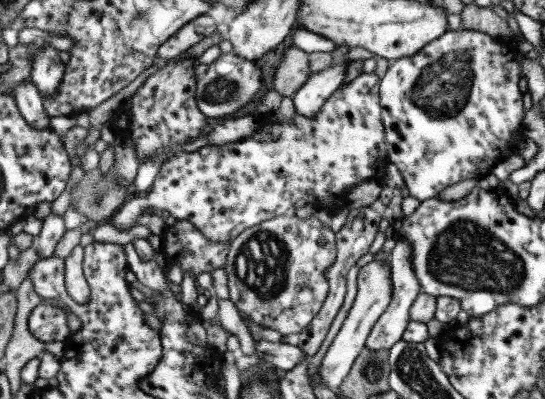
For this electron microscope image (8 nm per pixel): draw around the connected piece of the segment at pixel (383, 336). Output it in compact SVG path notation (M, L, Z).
M397 241L394 248L390 253L390 279L392 279L392 299L386 311L378 318L376 324L370 334L368 334L368 340L366 340L365 347L368 347L370 351L382 351L382 349L390 349L397 341L402 340L402 335L406 331L408 323L410 323L410 307L414 303L414 300L421 292L420 283L416 279L416 273L412 269L412 263L410 263L410 243L406 241Z

